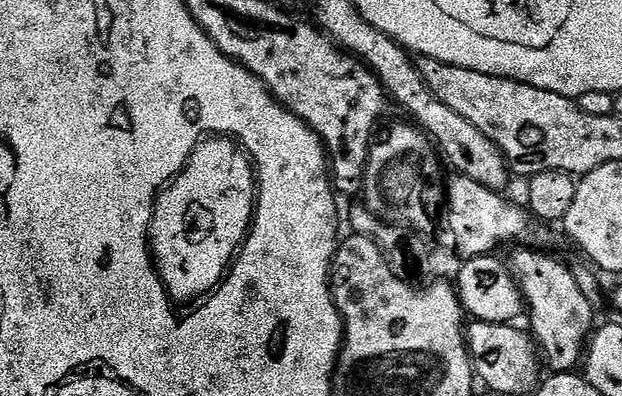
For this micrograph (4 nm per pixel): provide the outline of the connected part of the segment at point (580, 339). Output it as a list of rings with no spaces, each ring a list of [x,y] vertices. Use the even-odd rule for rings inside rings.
[[[518,247],[513,253],[510,270],[524,293],[528,317],[530,315],[532,321],[530,329],[545,355],[547,366],[550,365],[549,370],[555,373],[577,370],[596,325],[594,303],[586,299],[566,263],[564,265],[544,254],[547,252],[532,247]]]

